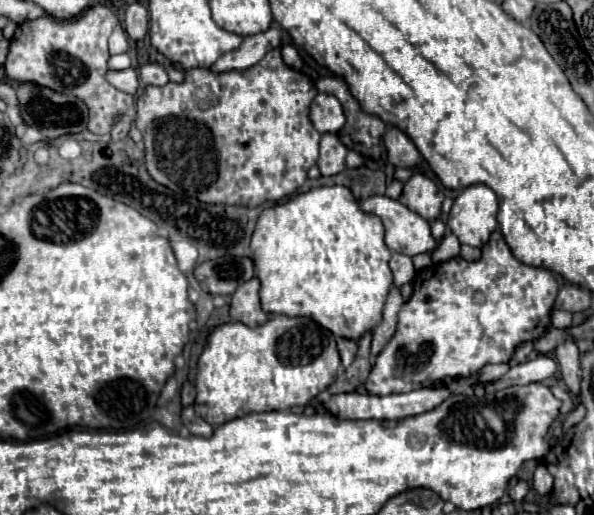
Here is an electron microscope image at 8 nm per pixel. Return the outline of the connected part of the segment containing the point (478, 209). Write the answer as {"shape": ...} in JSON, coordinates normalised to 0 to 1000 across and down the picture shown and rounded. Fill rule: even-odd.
{"shape":[[[791,359],[768,383],[754,421],[754,441],[774,472],[815,480],[838,437],[835,414],[835,375],[818,359]]]}

